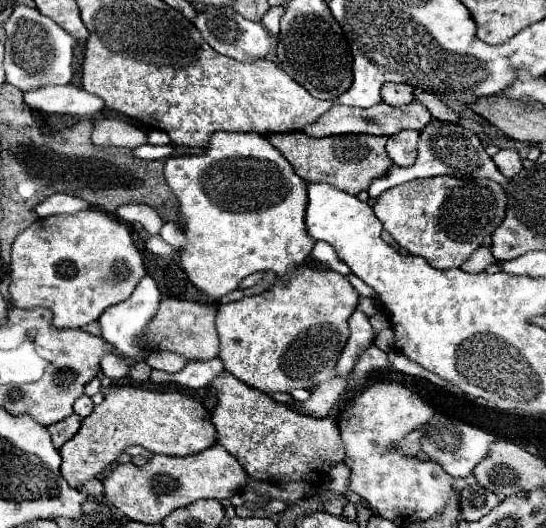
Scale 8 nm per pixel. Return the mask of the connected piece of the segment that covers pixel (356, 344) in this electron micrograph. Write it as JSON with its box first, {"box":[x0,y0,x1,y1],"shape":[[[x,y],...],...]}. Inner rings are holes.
{"box":[336,310,376,378],"shape":[[[356,310],[354,316],[350,316],[348,324],[350,324],[350,338],[336,364],[336,376],[342,376],[342,378],[346,378],[352,372],[358,356],[374,342],[374,336],[376,336],[372,324],[360,310]]]}

